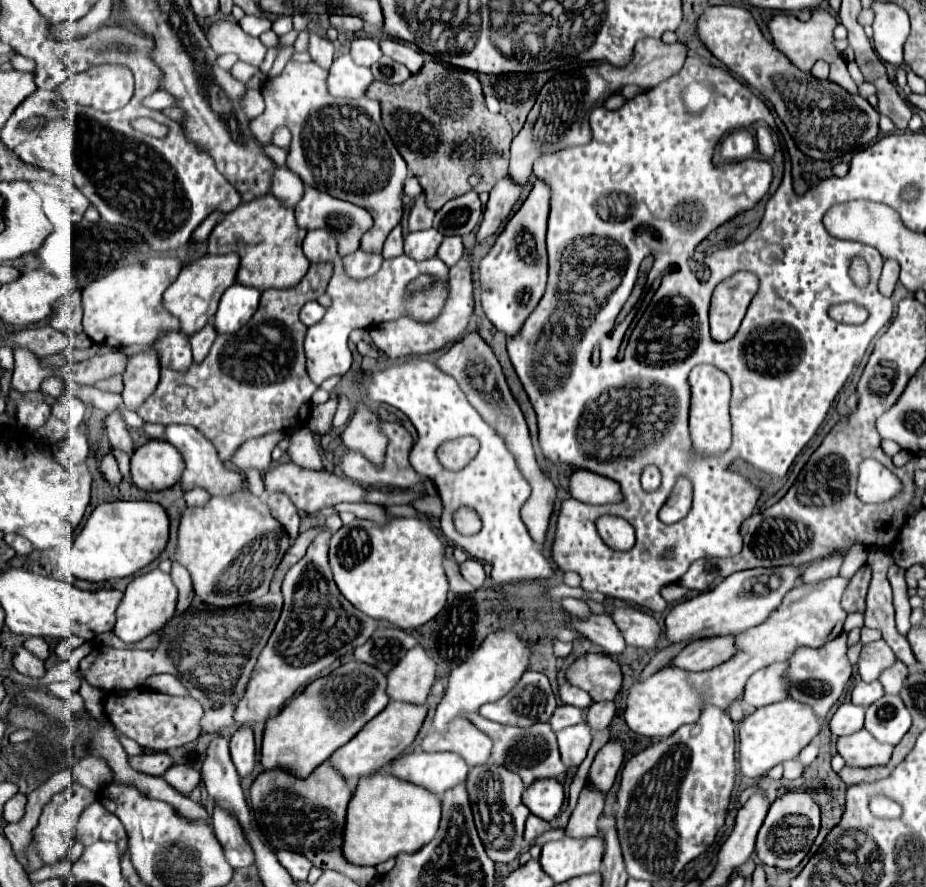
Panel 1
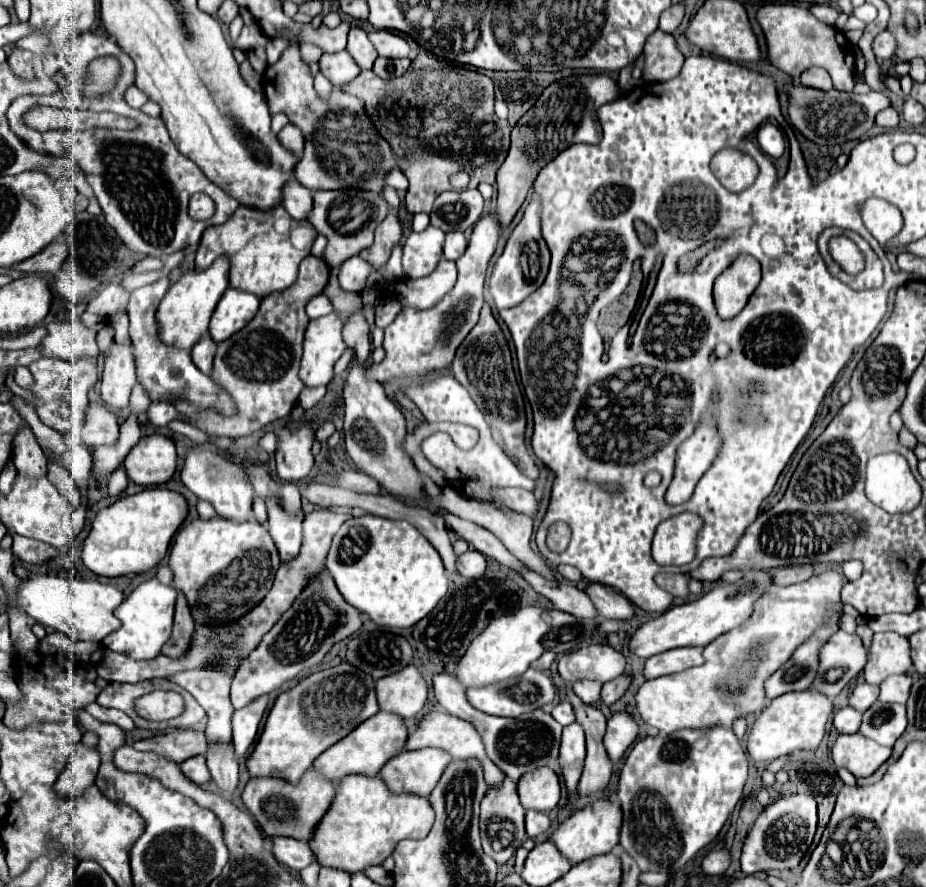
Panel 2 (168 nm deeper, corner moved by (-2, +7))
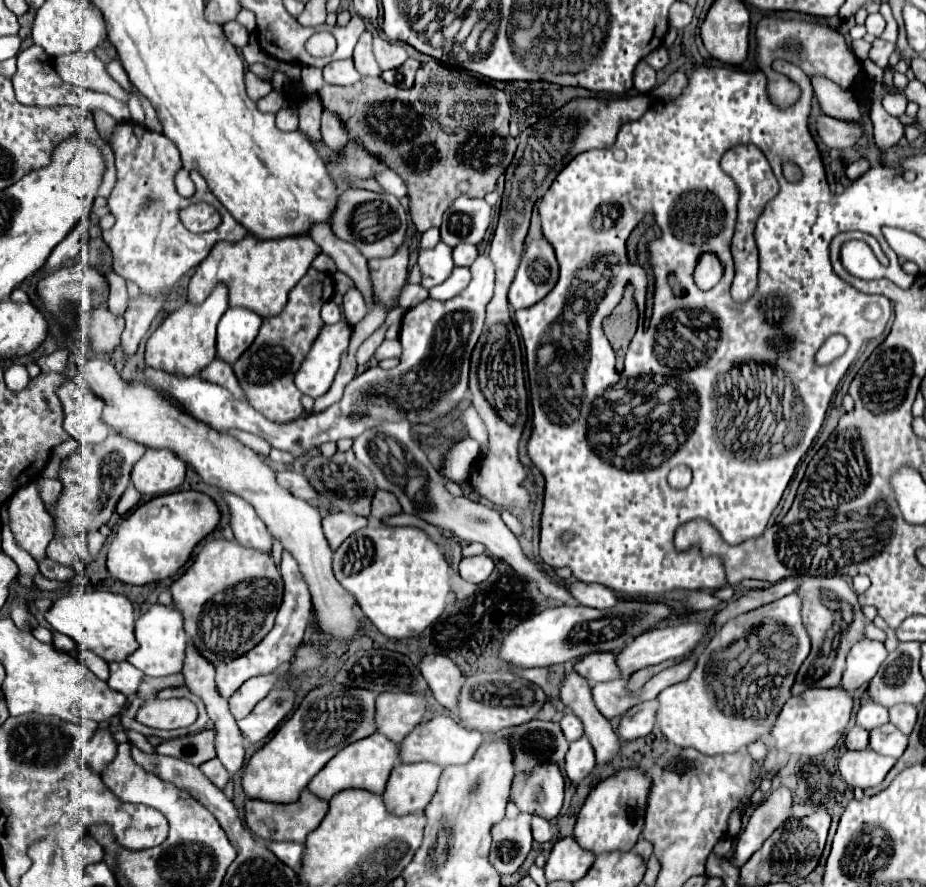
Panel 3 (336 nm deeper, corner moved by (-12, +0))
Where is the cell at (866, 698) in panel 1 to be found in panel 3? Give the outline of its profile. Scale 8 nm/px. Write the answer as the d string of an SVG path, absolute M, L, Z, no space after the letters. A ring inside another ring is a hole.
M873 700L863 702L859 712L857 712L857 724L863 726L865 730L873 730L873 728L885 724L887 720L889 720L887 708L881 706L879 702L873 702Z

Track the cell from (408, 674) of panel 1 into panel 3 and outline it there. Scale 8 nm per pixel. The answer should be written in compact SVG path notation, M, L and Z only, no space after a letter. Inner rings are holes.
M385 692L377 696L377 730L393 742L401 742L417 728L427 712L425 694Z

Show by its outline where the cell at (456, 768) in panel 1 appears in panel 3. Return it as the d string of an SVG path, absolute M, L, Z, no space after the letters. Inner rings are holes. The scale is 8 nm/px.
M433 762L419 764L399 764L393 768L387 782L385 806L391 814L411 814L423 812L437 792L437 782L443 774L443 768Z

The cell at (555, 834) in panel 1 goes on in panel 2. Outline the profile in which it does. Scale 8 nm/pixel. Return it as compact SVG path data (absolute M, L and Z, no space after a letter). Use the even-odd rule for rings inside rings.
M571 723L571 725L563 727L561 751L559 751L561 773L563 773L563 779L565 779L565 785L569 791L577 789L577 781L583 771L583 761L585 761L583 727L579 727L579 723Z

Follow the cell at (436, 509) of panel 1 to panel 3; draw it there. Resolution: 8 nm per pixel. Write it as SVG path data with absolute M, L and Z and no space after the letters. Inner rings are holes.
M501 510L501 518L503 518L505 526L507 526L515 536L523 536L523 534L525 534L525 526L523 526L523 522L521 522L513 512L509 512L509 510Z

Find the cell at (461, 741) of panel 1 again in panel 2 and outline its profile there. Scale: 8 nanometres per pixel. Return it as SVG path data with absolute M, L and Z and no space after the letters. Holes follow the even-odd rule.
M431 711L427 713L417 729L407 737L407 743L405 743L405 749L407 751L413 751L413 749L423 749L423 747L437 747L437 749L443 749L447 751L453 759L469 759L469 757L483 757L483 767L485 767L485 777L503 777L503 773L489 761L485 759L485 755L481 751L475 751L475 745L483 745L479 733L475 731L475 727L459 717L453 717L449 713L439 713L439 711Z

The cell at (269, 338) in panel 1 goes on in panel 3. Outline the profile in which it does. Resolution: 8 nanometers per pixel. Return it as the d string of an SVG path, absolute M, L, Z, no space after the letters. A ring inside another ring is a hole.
M309 268L307 274L289 292L289 302L283 312L263 320L261 330L253 340L253 346L249 346L249 350L245 350L245 354L241 354L241 358L233 364L233 372L237 374L239 386L243 388L247 402L253 404L253 408L259 410L265 418L283 424L303 416L303 394L301 390L297 390L293 378L323 328L319 310L327 300L331 300L333 292L335 286L331 274Z

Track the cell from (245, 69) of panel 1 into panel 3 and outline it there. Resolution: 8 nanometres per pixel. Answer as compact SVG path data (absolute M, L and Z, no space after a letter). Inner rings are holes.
M247 72L247 74L245 74L245 86L247 86L249 98L253 98L253 100L259 100L259 98L267 96L267 94L273 90L273 86L271 86L269 82L257 78L253 72Z

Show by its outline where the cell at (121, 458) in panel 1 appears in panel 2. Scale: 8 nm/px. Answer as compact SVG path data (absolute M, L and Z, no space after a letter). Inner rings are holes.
M91 399L83 417L83 429L81 429L83 443L89 447L113 443L115 437L119 435L117 429L119 429L117 413L113 413L103 401Z

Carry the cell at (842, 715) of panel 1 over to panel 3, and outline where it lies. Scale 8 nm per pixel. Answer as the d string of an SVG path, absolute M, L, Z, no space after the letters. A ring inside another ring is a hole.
M853 726L849 732L847 732L847 738L845 738L845 746L849 750L861 750L869 744L869 732L865 732L865 728L861 726Z

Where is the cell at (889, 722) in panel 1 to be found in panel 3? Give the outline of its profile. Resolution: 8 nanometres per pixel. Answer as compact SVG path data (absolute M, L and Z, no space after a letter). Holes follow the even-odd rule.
M887 722L885 726L873 728L871 738L869 738L869 746L879 754L899 758L907 748L907 736L901 734L901 730L897 730L891 722Z

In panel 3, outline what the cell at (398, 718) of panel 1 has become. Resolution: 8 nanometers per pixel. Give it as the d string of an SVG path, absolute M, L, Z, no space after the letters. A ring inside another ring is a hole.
M375 732L373 738L365 738L365 742L345 746L345 750L341 750L341 754L337 754L337 758L333 758L333 762L329 762L329 766L325 766L325 770L321 770L311 780L309 790L323 800L331 800L335 794L347 788L365 788L369 792L383 794L389 774L397 764L399 764L399 744L389 742L389 738Z

